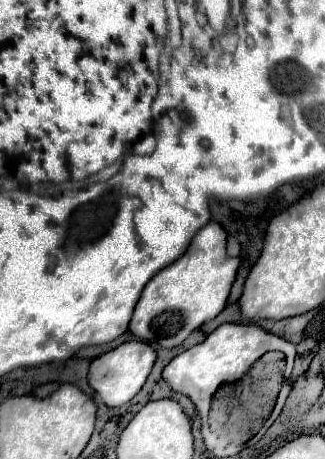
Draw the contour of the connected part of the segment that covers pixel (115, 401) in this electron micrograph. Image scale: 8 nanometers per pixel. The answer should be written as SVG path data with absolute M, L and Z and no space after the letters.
M127 341L115 347L113 351L97 357L89 367L89 385L97 391L101 401L109 407L119 407L129 403L143 387L147 375L151 373L151 367L157 359L155 349L149 343L143 341Z

